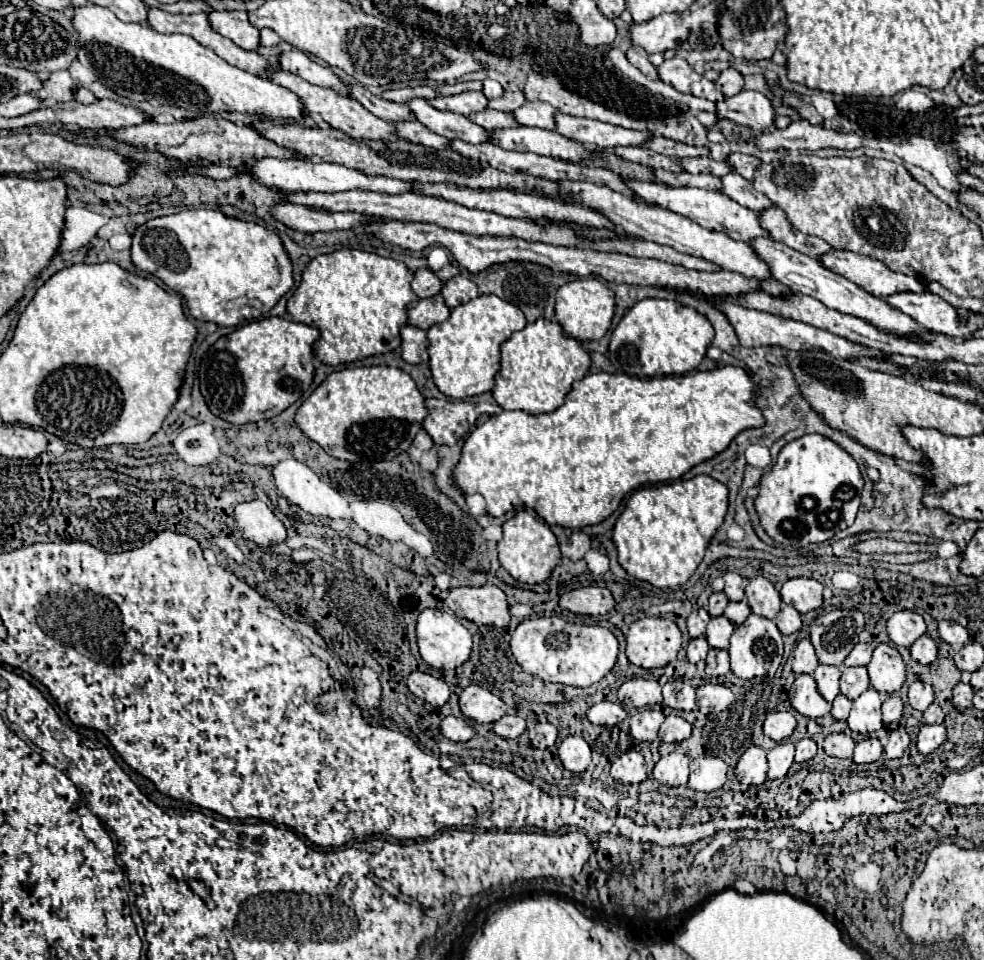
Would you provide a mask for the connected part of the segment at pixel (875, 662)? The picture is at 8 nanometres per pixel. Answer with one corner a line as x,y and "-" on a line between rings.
886,643
878,645
872,653
872,661
868,663
868,675
870,675
870,685
878,693
898,691
906,681
904,661
898,649

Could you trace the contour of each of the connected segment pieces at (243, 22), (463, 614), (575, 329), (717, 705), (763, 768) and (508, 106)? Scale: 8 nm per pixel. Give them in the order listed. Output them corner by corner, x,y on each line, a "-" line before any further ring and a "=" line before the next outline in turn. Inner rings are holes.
212,11
210,25
242,49
256,51
260,45
260,29
248,21
248,11
=
494,585
450,589
446,605
456,613
456,617
468,619
476,625
506,627
510,623
506,595
=
596,277
574,279
558,289
554,313
566,337
572,337
576,341
596,341
602,339
610,329
612,315
614,315
614,293
=
706,683
696,689
696,703
700,713
720,713
734,703
734,693
718,683
=
750,747
742,753
742,757
734,769
734,775
740,783
762,785
766,781
766,771
768,771
766,751
760,747
=
506,91
500,99
492,99
488,103
490,109
496,109
496,111
504,111
504,113
512,113
516,111
520,105
524,105
526,97
522,91

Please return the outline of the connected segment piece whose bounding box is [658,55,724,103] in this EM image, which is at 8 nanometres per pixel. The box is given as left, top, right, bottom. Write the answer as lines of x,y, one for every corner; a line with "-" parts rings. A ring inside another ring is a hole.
672,57
666,59
660,67
658,67
660,79
668,85
672,85
674,89
682,91
682,93
692,93
696,97
704,97
716,103
724,99
722,93
716,90
714,83
708,81
704,75
698,75
682,57

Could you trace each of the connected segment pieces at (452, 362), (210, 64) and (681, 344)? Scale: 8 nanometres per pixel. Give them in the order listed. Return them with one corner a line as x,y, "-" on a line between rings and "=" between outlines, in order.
478,295
476,299
454,307
444,323
428,329
430,373
440,393
452,399
468,399
490,391
500,369
500,345
524,327
524,313
496,295
=
94,3
72,11
72,23
80,33
82,45
78,61
120,97
174,105
202,115
238,111
270,119
304,119
304,103
296,93
226,63
188,35
162,35
140,23
124,23
110,9
=
666,299
638,301
616,325
610,337
608,359
626,375
632,377
662,377
694,371
706,355
714,339
714,329
698,311

